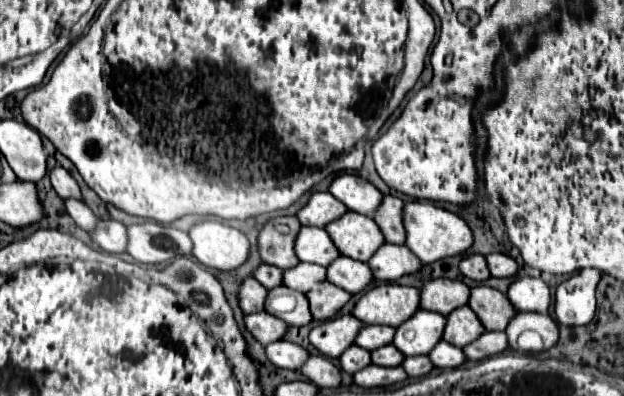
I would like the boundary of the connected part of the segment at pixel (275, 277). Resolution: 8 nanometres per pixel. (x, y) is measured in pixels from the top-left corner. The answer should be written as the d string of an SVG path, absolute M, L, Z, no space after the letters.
M267 263L259 265L259 267L255 269L253 277L255 277L261 285L265 285L267 289L275 289L275 287L283 285L283 271L281 271L279 267L275 267L275 265L267 265Z

